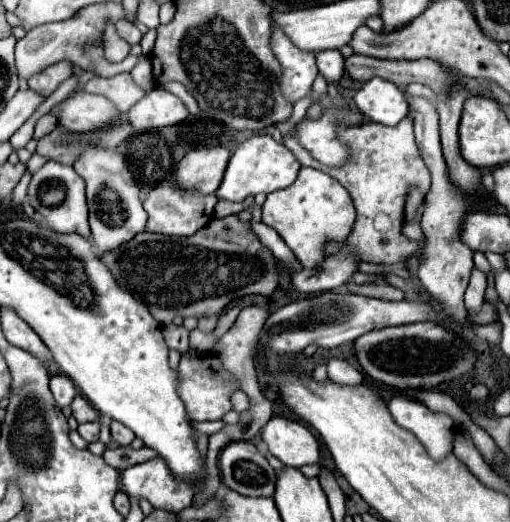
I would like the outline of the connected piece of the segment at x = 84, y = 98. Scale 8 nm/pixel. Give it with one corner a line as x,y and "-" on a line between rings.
78,90
72,98
64,100
58,110
58,124
72,132
104,128
112,124
112,118
118,114
116,106
108,98
90,94
86,90

